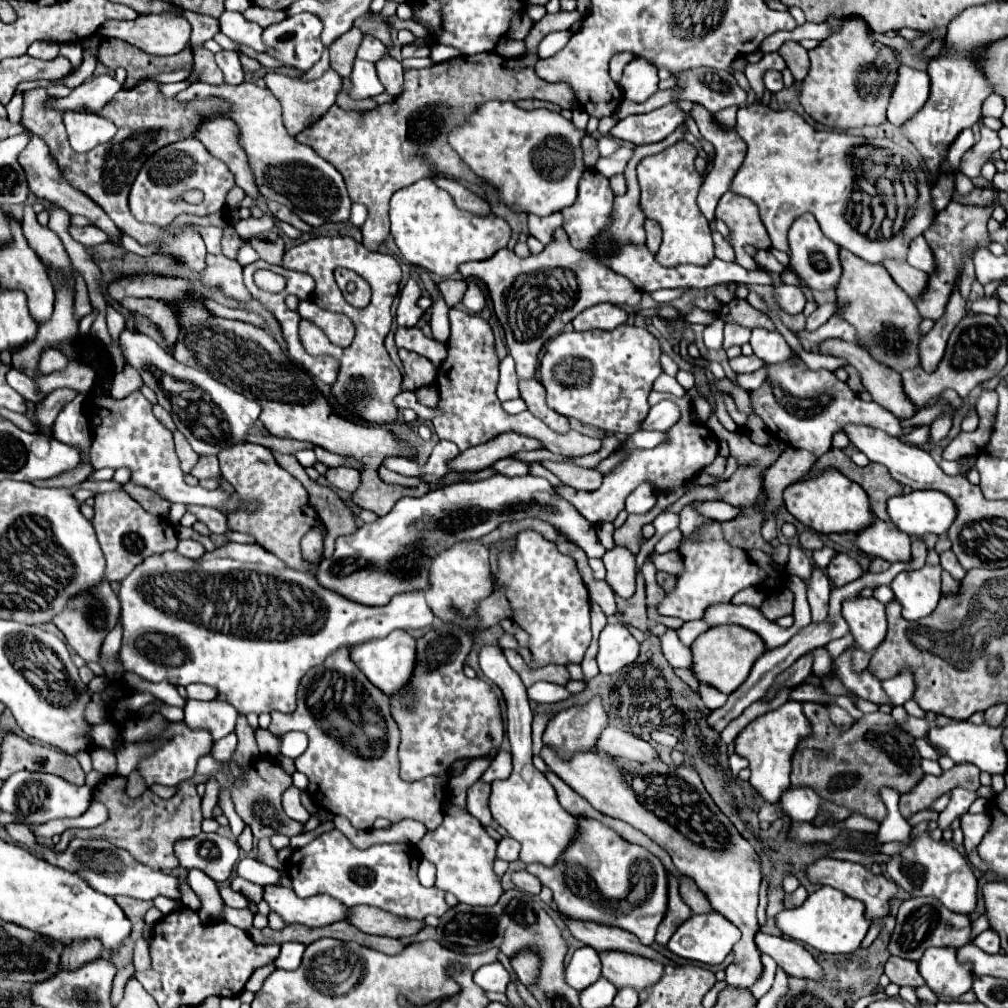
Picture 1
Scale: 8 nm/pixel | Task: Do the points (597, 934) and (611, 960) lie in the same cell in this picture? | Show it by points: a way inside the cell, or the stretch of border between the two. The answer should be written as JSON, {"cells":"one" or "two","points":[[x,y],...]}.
{"cells":"two","points":[[598,952],[610,950],[626,951],[627,953],[642,955],[643,957],[648,957],[649,959],[656,959],[664,965]]}

